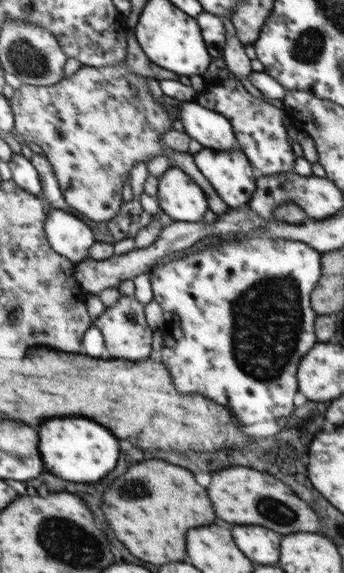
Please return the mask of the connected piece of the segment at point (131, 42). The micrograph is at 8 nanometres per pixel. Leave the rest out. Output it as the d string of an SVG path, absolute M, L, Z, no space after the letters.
M130 28L128 33L126 33L126 40L128 49L126 65L130 66L134 73L145 77L152 77L156 80L179 80L176 73L168 71L168 69L164 69L149 60L148 56L146 56L144 50L142 50L142 47L138 43L134 31L130 30Z

